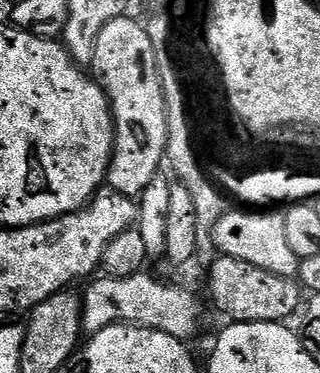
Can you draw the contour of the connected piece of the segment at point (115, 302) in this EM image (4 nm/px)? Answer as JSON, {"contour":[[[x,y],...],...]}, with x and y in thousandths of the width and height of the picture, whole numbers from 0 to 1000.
{"contour":[[[444,727],[403,743],[334,737],[278,759],[284,764],[259,786],[259,861],[281,895],[306,893],[341,871],[422,869],[509,887],[541,906],[597,912],[628,839],[613,796],[572,769],[503,759],[459,735]]]}

